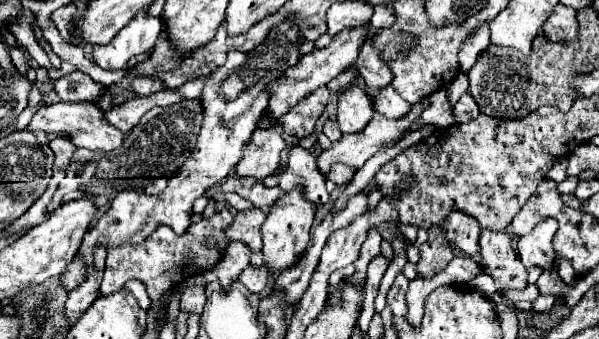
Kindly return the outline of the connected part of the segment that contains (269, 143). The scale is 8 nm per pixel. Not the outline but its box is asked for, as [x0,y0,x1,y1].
[237,125,287,181]

